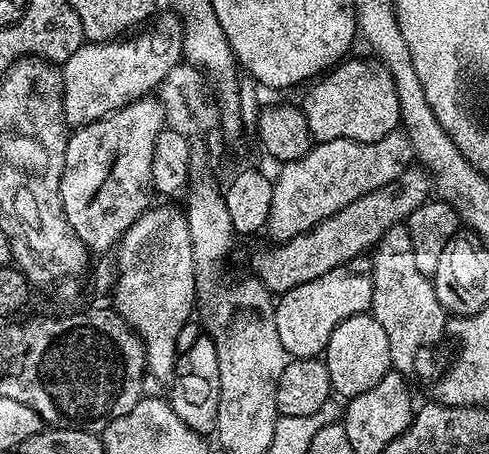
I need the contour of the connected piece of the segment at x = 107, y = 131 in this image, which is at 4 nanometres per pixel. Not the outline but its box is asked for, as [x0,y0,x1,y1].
[61,96,166,255]

